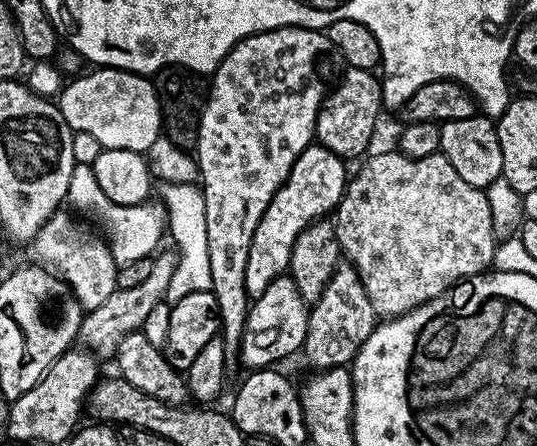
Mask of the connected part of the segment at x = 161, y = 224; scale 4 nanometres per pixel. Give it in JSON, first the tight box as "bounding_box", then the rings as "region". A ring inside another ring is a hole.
{"bounding_box":[66,164,166,265],"region":[[[88,164],[74,165],[66,195],[67,204],[71,204],[76,209],[74,211],[77,214],[86,217],[92,215],[108,223],[106,227],[107,234],[105,233],[107,245],[118,265],[127,265],[135,262],[136,259],[151,256],[159,248],[157,245],[162,233],[164,237],[166,231],[165,210],[161,204],[155,203],[154,205],[152,201],[145,201],[132,206],[122,206],[110,201],[98,186],[92,166]]]}

